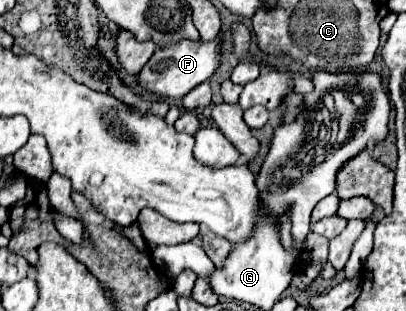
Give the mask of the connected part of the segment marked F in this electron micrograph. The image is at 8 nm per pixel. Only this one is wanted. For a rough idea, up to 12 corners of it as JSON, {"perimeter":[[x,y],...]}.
{"perimeter":[[185,40],[153,52],[137,86],[181,100],[219,66],[219,46]]}

